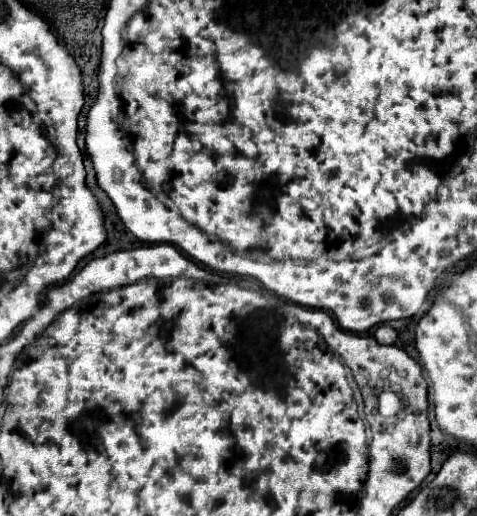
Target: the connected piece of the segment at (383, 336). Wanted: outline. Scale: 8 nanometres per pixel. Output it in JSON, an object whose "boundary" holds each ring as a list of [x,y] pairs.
{"boundary":[[[382,324],[382,326],[374,332],[374,338],[376,338],[378,342],[382,342],[382,344],[394,344],[396,332],[394,332],[394,328],[390,328],[388,324]]]}

